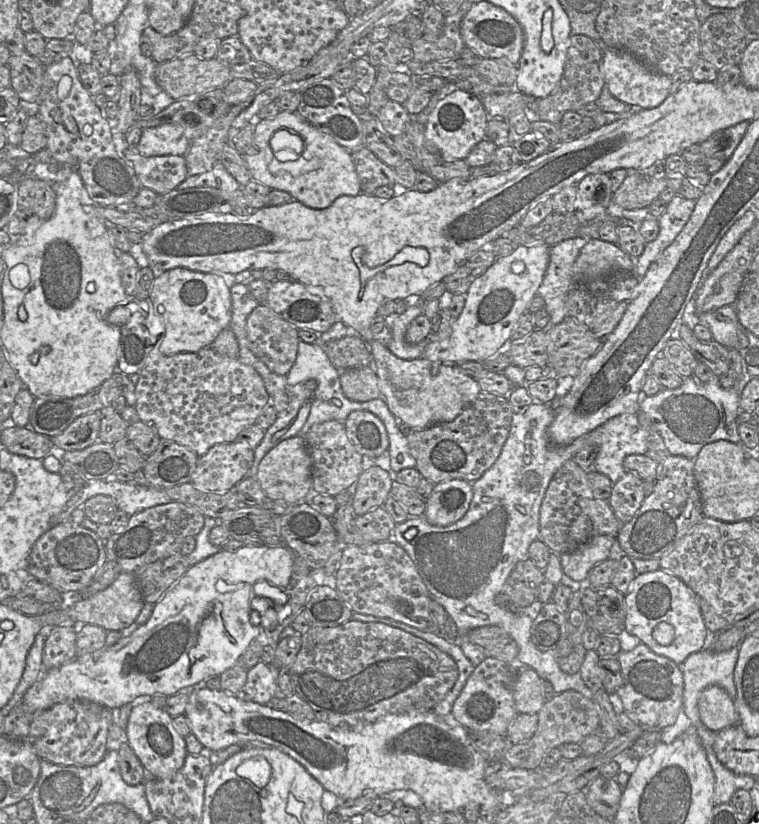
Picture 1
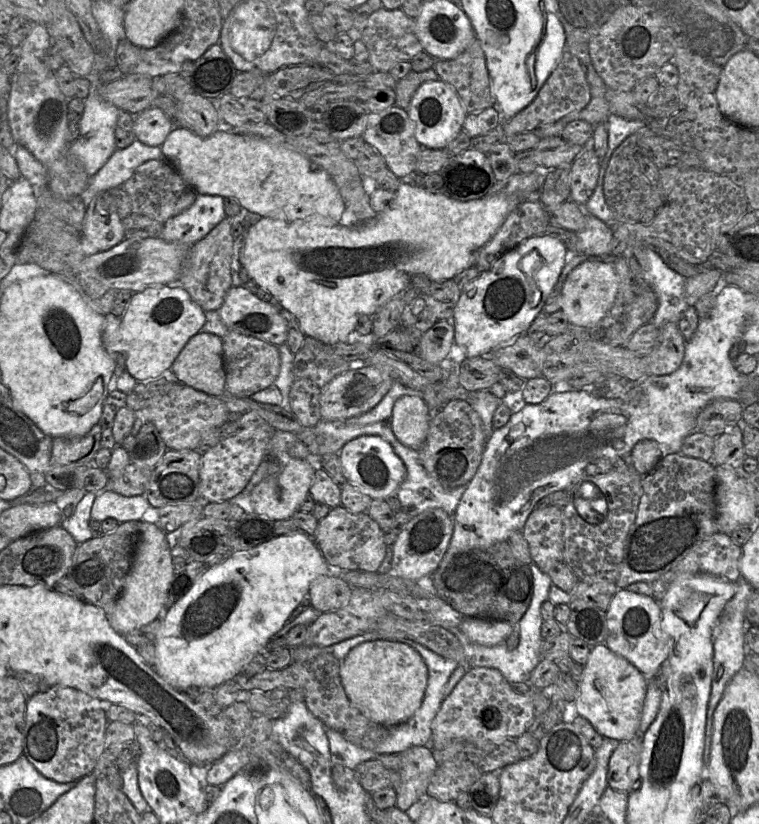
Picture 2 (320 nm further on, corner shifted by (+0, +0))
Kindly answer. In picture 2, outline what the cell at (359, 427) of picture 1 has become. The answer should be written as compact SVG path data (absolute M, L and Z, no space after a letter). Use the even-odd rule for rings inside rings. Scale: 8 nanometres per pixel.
M361 435L348 441L339 458L347 481L358 487L372 500L386 500L397 493L406 476L406 468L391 445L377 435Z

